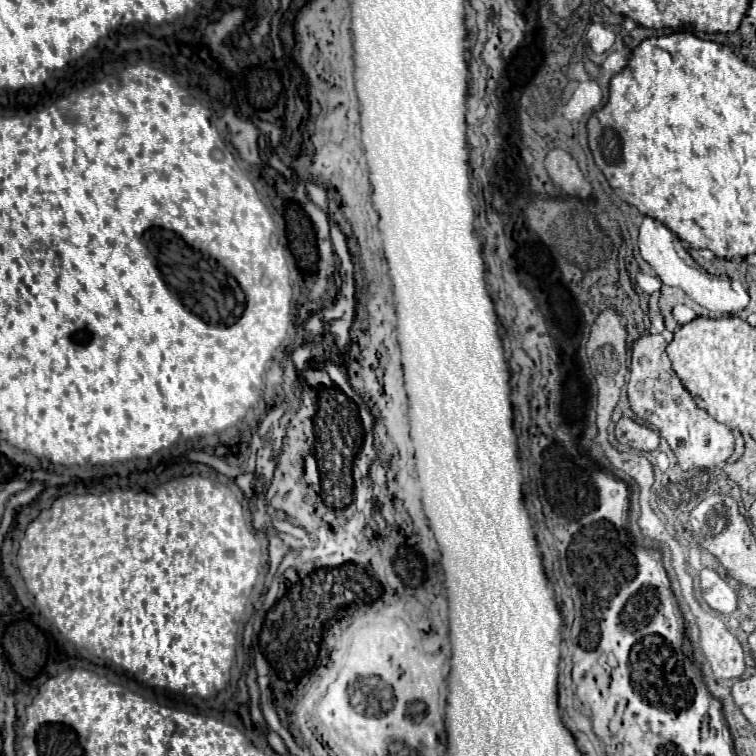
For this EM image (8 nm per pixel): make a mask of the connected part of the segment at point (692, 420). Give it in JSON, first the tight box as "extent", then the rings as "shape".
{"extent":[627,334,735,470],"shape":[[[645,334],[633,346],[631,358],[631,378],[627,384],[627,394],[631,410],[645,422],[659,428],[661,436],[669,442],[671,450],[679,458],[683,470],[711,468],[725,462],[733,454],[735,438],[731,428],[715,422],[705,410],[701,410],[679,376],[675,374],[671,360],[667,356],[667,340],[661,334]]]}

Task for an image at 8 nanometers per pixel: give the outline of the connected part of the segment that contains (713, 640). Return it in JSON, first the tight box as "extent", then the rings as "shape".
{"extent":[693,608,745,680],"shape":[[[693,608],[701,630],[701,650],[709,658],[713,674],[721,680],[737,680],[745,672],[745,652],[725,622],[709,612]]]}

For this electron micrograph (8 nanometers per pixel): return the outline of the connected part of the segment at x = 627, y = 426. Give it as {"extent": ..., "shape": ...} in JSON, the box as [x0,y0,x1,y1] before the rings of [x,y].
{"extent":[615,418,659,452],"shape":[[[621,418],[617,422],[615,436],[617,436],[619,444],[629,446],[633,450],[641,450],[641,452],[651,452],[651,450],[657,450],[657,446],[659,446],[659,432],[653,428],[647,428],[631,418]]]}

